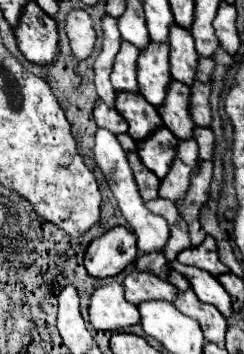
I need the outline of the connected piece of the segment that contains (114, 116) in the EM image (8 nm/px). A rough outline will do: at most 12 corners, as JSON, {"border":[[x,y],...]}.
{"border":[[100,99],[94,105],[98,127],[114,135],[128,131],[128,123],[120,119],[114,107]]}

